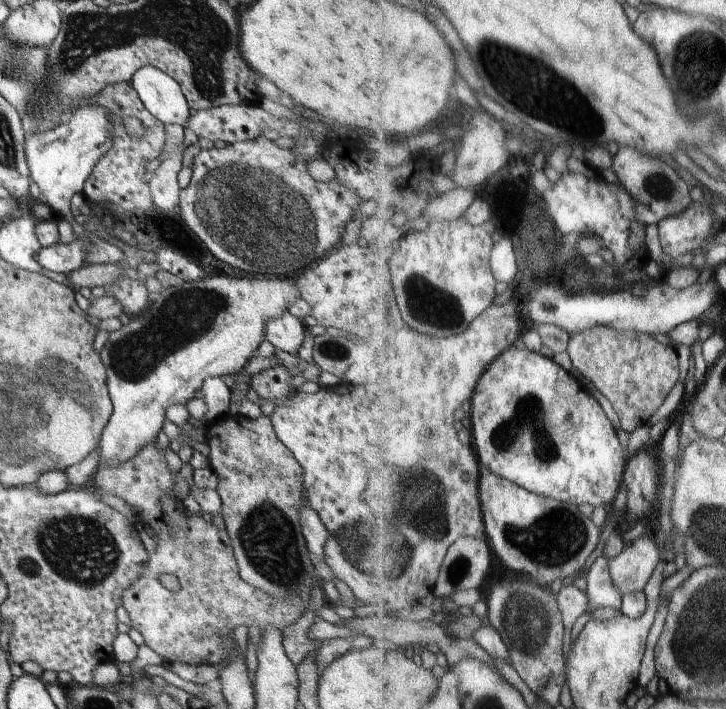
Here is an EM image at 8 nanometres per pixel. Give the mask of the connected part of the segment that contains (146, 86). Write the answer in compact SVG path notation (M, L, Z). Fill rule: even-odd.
M146 65L131 78L138 98L146 110L165 125L186 126L190 109L178 83L163 70Z

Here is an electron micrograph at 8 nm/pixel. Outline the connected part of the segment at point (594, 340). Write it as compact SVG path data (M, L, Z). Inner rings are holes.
M600 324L586 332L578 332L577 335L572 336L568 348L580 375L587 377L612 402L620 416L622 427L630 432L638 430L640 426L652 420L652 416L662 408L662 404L668 400L670 392L682 378L678 349L669 344L663 344L651 335L651 333L640 330L618 330L614 326Z

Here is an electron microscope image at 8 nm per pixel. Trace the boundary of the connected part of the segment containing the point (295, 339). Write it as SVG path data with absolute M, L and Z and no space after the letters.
M286 312L278 318L266 322L265 339L284 352L297 355L298 350L305 344L307 327L303 321L293 314Z

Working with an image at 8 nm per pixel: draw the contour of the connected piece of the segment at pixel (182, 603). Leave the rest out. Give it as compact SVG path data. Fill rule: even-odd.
M154 441L146 444L132 460L120 466L97 468L89 486L98 493L122 498L136 512L133 523L142 522L158 536L156 550L148 553L146 570L138 580L134 580L134 584L128 590L124 590L122 605L129 612L127 622L142 634L145 644L158 652L167 665L171 662L184 662L192 666L212 666L226 658L226 644L232 642L234 628L250 628L252 624L257 624L262 631L266 626L276 626L283 632L286 626L294 624L302 616L308 597L306 594L288 594L284 600L274 598L268 592L262 592L242 580L227 530L220 530L212 521L208 522L201 516L188 516L182 501L172 494L178 479L177 466L177 461L172 455L165 455ZM162 574L174 574L180 582L178 590L172 592L164 588L160 584Z

